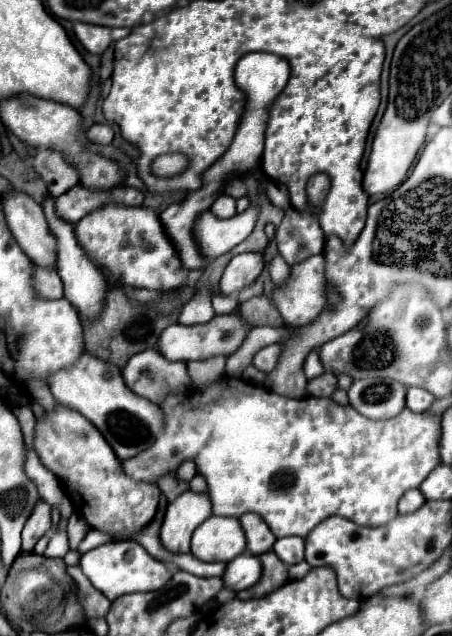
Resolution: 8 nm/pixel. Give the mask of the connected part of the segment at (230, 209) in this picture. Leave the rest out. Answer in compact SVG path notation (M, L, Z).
M221 193L215 199L215 203L211 205L211 211L221 219L231 218L236 215L235 199L229 197L229 195L225 195L225 193Z

